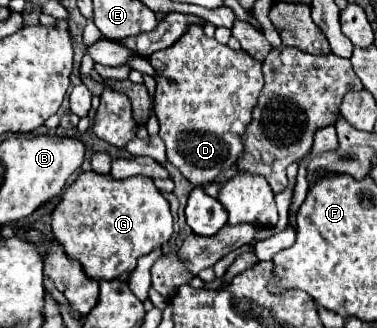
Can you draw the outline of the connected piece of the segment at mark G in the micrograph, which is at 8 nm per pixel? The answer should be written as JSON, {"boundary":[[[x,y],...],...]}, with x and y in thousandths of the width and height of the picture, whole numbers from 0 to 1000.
{"boundary":[[[252,521],[215,527],[204,552],[172,576],[156,625],[141,643],[141,723],[162,741],[178,784],[210,796],[225,838],[247,857],[300,857],[363,814],[363,790],[395,777],[406,759],[438,747],[459,716],[459,662],[443,607],[422,588],[395,540],[300,546],[294,534],[263,534]]]}

